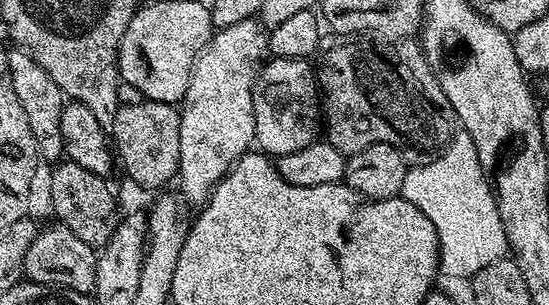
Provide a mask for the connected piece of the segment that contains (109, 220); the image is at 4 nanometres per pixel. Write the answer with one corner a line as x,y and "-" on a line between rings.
69,159
59,160
51,169
54,170
50,173
50,201
54,204
55,215
58,216
55,218
61,224
66,225
68,231
72,231
72,235
78,236
79,239
84,239
84,243
88,243
95,251
102,250
112,239
120,220
118,201
114,198
113,191
110,190
109,184
111,182
105,177
88,171
85,167
80,167
80,163

